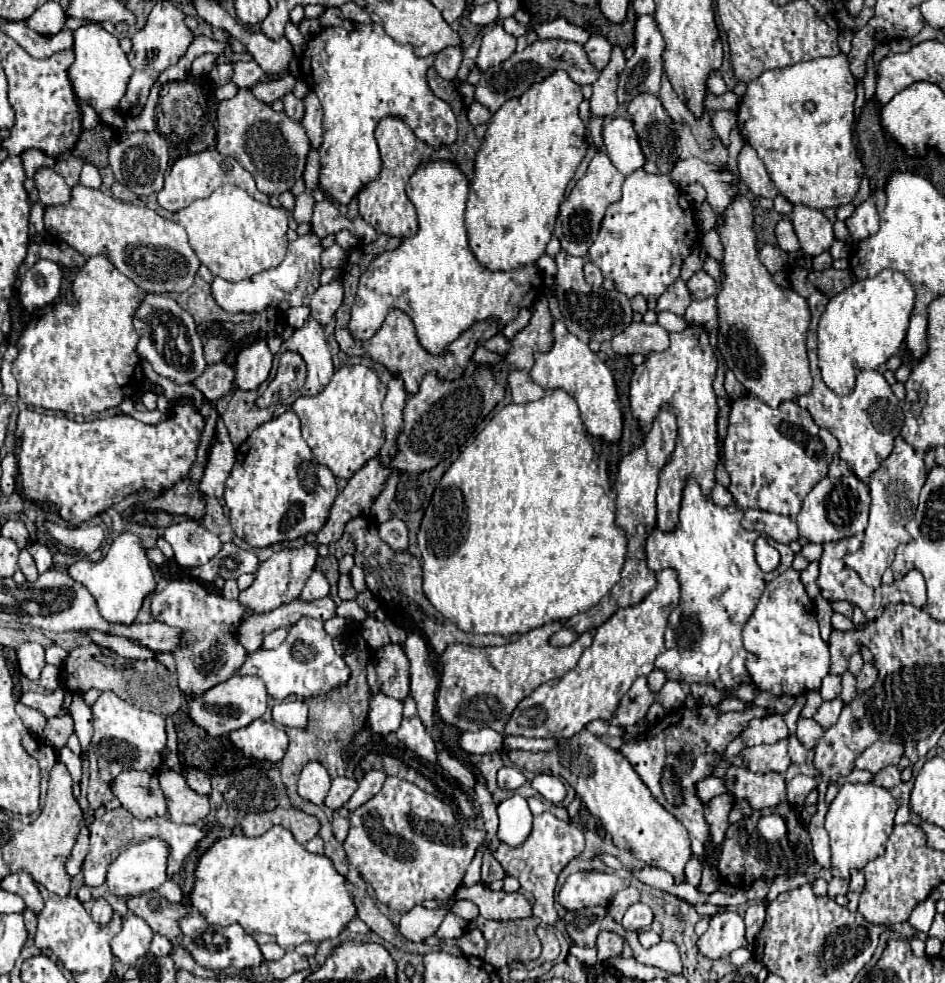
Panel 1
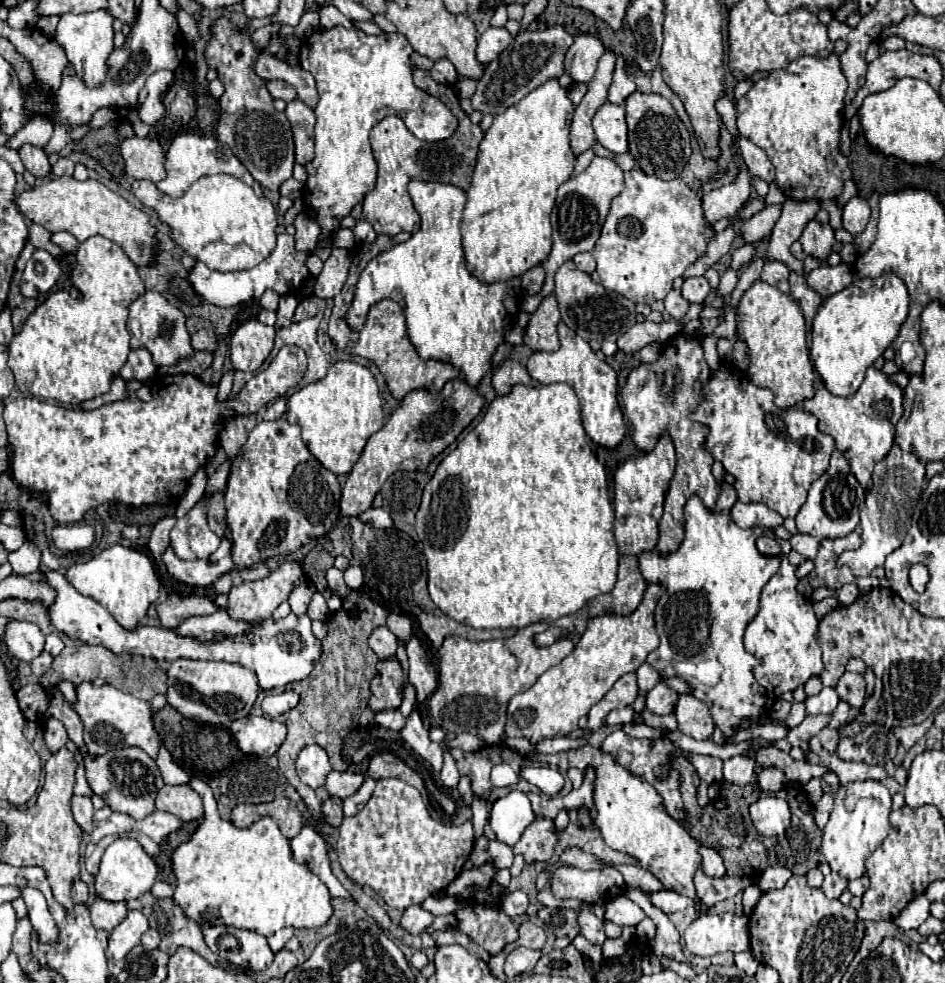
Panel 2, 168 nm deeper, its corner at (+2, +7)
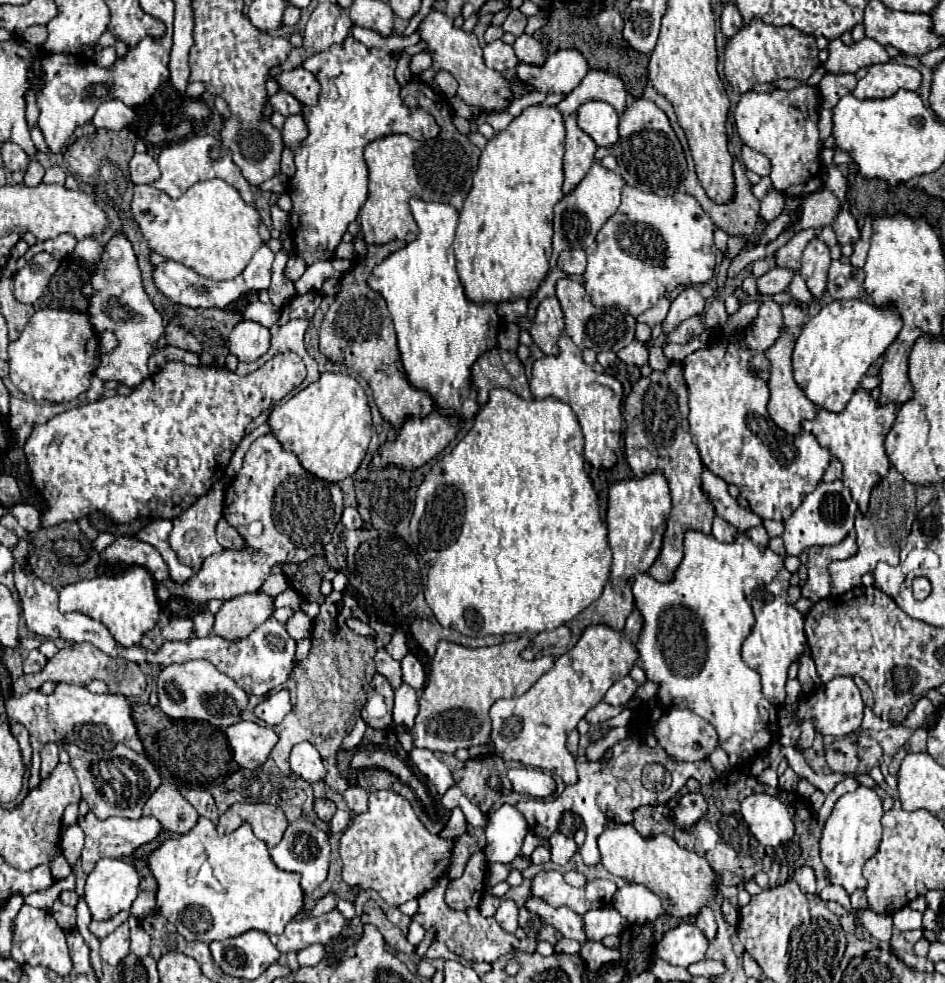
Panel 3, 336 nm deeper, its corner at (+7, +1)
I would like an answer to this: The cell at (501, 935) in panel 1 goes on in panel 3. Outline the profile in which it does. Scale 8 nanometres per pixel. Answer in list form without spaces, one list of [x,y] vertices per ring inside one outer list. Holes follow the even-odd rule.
[[[440,878],[438,884],[428,890],[422,898],[418,898],[420,906],[418,912],[414,914],[414,920],[420,922],[424,928],[428,926],[436,926],[436,940],[444,942],[454,954],[464,956],[466,960],[472,962],[494,962],[496,958],[500,958],[506,952],[512,950],[528,950],[526,948],[526,940],[518,940],[514,934],[508,934],[502,930],[502,926],[494,920],[494,918],[484,918],[478,908],[470,908],[470,910],[452,910],[446,902],[444,902],[444,890],[446,890],[446,882],[448,878]]]

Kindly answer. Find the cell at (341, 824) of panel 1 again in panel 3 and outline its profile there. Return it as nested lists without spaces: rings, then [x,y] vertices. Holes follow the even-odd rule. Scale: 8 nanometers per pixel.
[[[316,800],[314,802],[314,812],[316,812],[316,816],[322,820],[322,822],[330,822],[332,820],[332,816],[334,816],[334,812],[336,812],[336,806],[334,806],[334,802],[332,800]]]

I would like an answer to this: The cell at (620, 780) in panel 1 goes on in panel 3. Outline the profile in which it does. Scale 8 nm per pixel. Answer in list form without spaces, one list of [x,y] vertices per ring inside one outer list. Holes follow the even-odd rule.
[[[608,818],[606,830],[598,836],[598,848],[602,854],[602,864],[610,874],[622,876],[628,882],[644,884],[662,898],[664,912],[670,916],[696,916],[714,894],[714,870],[710,864],[696,852],[678,846],[668,834],[646,838],[632,824],[622,824],[614,818]]]

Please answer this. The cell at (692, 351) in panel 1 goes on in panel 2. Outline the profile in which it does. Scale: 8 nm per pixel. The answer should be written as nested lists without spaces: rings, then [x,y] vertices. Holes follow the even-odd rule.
[[[675,336],[663,350],[659,362],[653,364],[641,364],[635,368],[627,384],[621,390],[623,406],[627,412],[629,422],[633,424],[633,442],[641,452],[651,452],[659,440],[661,434],[669,434],[677,452],[677,468],[675,476],[669,486],[669,498],[665,498],[665,512],[659,524],[659,542],[657,542],[657,552],[661,556],[675,552],[681,542],[683,542],[683,532],[685,532],[685,518],[683,518],[683,506],[691,496],[699,496],[705,508],[713,510],[715,500],[719,496],[719,484],[711,474],[711,464],[713,458],[707,454],[703,448],[707,428],[691,422],[689,412],[697,406],[699,396],[695,394],[695,382],[701,380],[705,382],[709,378],[709,366],[703,358],[701,344],[697,344],[689,336]]]

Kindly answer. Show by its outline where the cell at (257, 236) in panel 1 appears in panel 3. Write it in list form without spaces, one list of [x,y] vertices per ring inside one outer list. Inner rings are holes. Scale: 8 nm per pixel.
[[[218,178],[196,182],[178,200],[168,198],[164,192],[156,190],[154,186],[136,186],[132,198],[132,214],[138,220],[140,230],[154,252],[174,262],[180,262],[210,280],[236,278],[242,272],[242,268],[246,268],[246,264],[252,260],[256,250],[262,246],[262,238],[258,234],[260,212],[254,206],[246,204],[236,188],[232,188],[230,184]]]

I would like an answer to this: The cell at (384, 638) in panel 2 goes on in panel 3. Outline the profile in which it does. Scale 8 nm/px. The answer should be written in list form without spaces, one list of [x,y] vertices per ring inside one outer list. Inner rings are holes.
[[[378,648],[376,656],[376,670],[388,678],[388,682],[392,684],[392,688],[398,688],[402,684],[402,672],[400,672],[400,662],[396,662],[384,648]]]

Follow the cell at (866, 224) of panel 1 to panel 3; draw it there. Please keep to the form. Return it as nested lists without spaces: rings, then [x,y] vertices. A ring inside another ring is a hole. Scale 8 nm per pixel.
[[[846,204],[842,206],[838,218],[832,222],[832,228],[838,236],[838,244],[854,244],[860,238],[860,228],[858,228],[858,224]]]

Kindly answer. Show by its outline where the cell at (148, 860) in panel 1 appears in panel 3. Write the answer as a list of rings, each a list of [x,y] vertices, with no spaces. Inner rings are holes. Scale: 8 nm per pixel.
[[[100,858],[88,874],[84,900],[94,920],[108,920],[120,910],[130,910],[140,890],[136,868],[120,858]]]

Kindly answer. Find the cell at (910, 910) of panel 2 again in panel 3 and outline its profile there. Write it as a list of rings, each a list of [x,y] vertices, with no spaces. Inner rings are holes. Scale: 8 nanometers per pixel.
[[[902,908],[898,912],[892,914],[894,918],[894,926],[900,930],[900,932],[906,932],[906,930],[916,930],[916,928],[922,928],[922,914],[912,910],[912,908]]]

